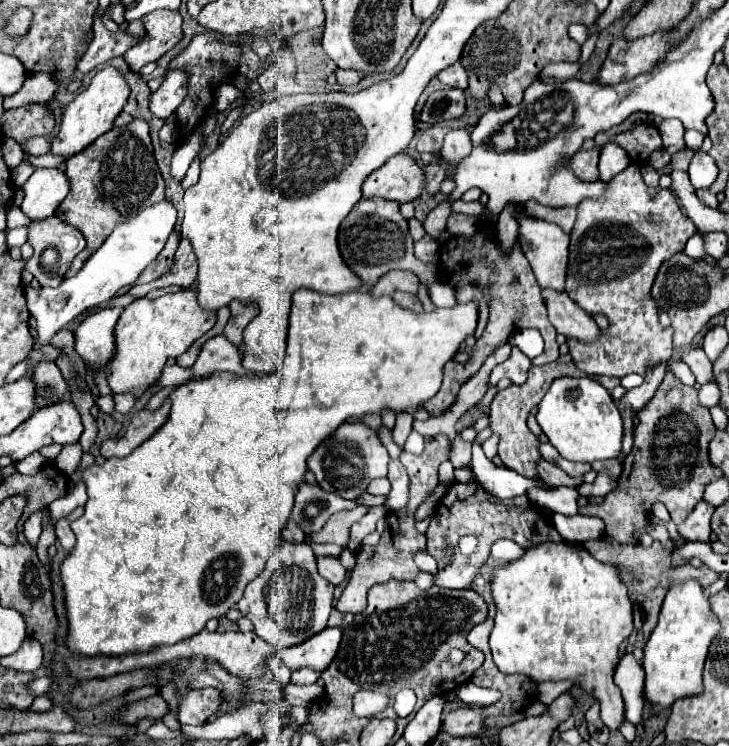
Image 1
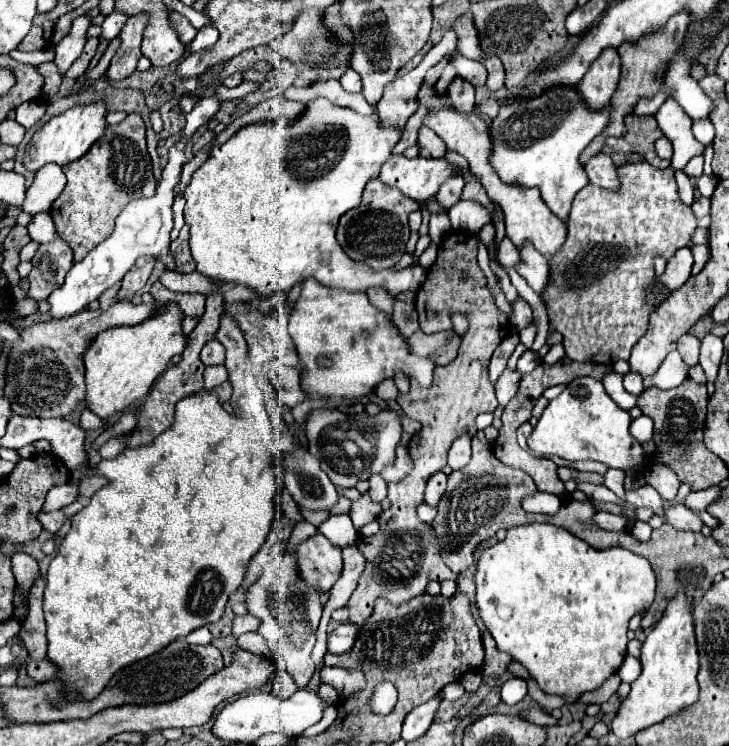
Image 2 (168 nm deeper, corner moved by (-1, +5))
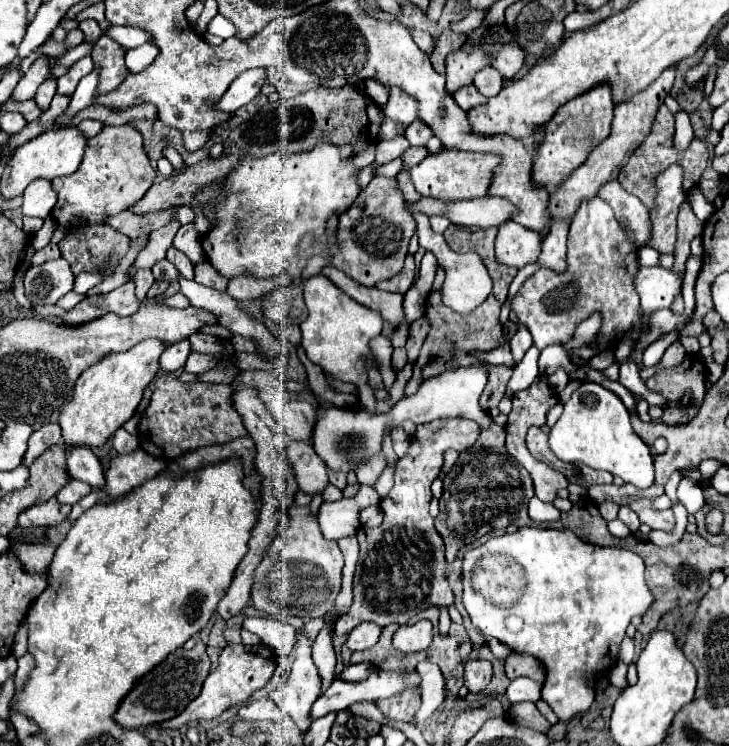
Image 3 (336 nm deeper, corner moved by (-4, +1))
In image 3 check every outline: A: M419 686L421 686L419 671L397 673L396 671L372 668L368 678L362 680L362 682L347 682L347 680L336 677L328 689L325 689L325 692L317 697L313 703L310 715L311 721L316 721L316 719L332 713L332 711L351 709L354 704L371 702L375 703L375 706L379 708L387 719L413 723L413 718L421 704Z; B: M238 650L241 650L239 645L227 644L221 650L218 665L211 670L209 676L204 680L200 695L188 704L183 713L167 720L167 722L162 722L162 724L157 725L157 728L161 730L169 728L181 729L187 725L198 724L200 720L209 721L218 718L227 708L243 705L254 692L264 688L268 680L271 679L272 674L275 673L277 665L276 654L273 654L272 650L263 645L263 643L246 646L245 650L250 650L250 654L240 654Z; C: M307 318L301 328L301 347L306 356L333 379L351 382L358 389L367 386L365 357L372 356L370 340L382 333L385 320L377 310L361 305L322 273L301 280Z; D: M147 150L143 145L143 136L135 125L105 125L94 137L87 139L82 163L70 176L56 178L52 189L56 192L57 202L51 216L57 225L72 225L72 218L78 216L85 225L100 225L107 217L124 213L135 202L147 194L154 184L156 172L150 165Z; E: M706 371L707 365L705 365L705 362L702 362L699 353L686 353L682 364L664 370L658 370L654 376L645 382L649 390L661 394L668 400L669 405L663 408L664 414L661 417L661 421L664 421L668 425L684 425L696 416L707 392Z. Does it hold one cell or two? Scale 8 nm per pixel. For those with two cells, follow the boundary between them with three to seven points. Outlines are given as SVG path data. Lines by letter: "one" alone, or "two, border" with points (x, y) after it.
A: two, border (418, 689), (405, 689), (396, 695), (378, 699), (375, 703)
B: one
C: one
D: one
E: one

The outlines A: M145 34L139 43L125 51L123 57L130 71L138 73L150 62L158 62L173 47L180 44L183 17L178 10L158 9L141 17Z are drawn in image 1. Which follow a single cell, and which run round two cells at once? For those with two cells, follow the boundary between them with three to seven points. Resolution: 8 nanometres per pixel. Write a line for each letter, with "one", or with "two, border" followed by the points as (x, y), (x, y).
A: one

